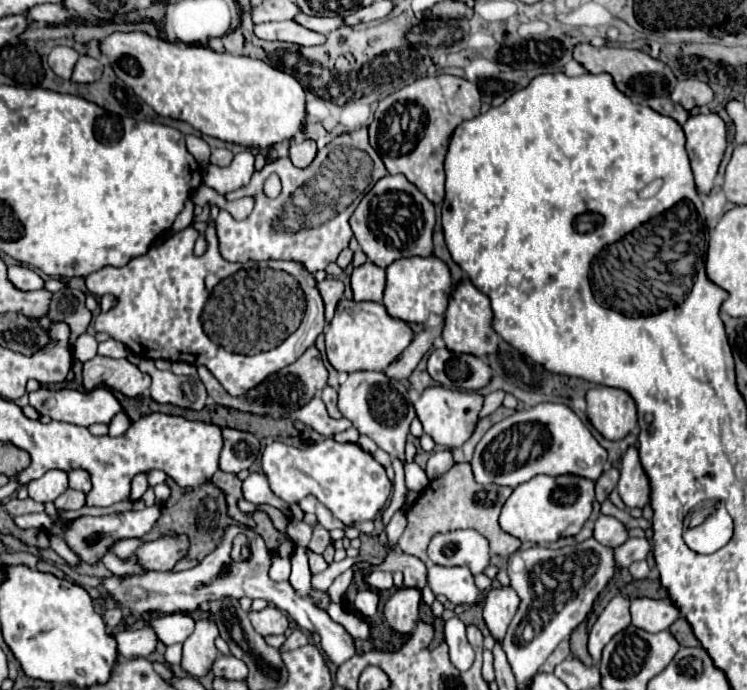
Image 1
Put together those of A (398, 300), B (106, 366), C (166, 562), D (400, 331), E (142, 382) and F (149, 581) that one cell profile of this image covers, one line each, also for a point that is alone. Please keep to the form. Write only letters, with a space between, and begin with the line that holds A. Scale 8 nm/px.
A
B E
C
D
F

